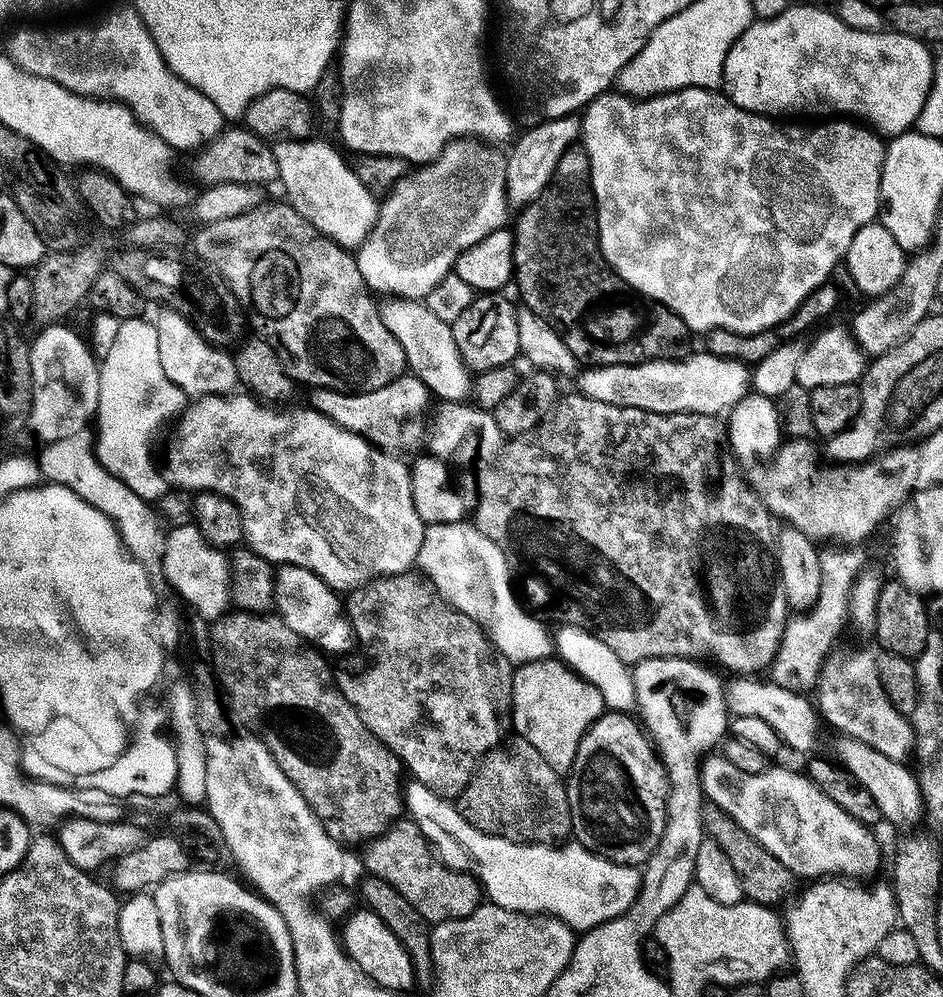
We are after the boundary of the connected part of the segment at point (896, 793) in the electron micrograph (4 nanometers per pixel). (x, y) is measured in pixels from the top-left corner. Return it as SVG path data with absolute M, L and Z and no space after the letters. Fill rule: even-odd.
M840 736L837 739L835 759L851 772L866 790L870 790L870 798L878 806L881 817L885 821L897 824L900 828L908 828L922 818L922 801L920 799L920 783L914 775L913 769L907 763L886 758L886 754L878 754L866 742L858 742L849 736Z

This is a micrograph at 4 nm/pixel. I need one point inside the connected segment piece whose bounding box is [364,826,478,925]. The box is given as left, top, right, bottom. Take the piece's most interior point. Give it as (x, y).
(435, 893)

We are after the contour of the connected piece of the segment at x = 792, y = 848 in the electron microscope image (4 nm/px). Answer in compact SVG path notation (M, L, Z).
M708 754L700 766L700 790L711 807L713 804L747 836L778 858L782 866L790 869L793 877L868 878L880 864L880 848L868 833L871 831L860 821L850 818L850 814L846 814L836 802L830 802L830 798L826 798L826 794L822 794L803 771L791 772L788 768L769 766L758 774L742 774L742 770L734 770L722 754Z

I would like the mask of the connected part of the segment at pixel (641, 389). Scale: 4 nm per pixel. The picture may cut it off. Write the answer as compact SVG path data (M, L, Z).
M706 350L701 356L689 355L683 360L645 360L643 364L611 364L605 368L588 366L579 373L579 391L598 402L610 402L623 408L641 408L647 412L686 412L698 416L715 416L731 410L750 392L749 365L739 360L711 356Z

